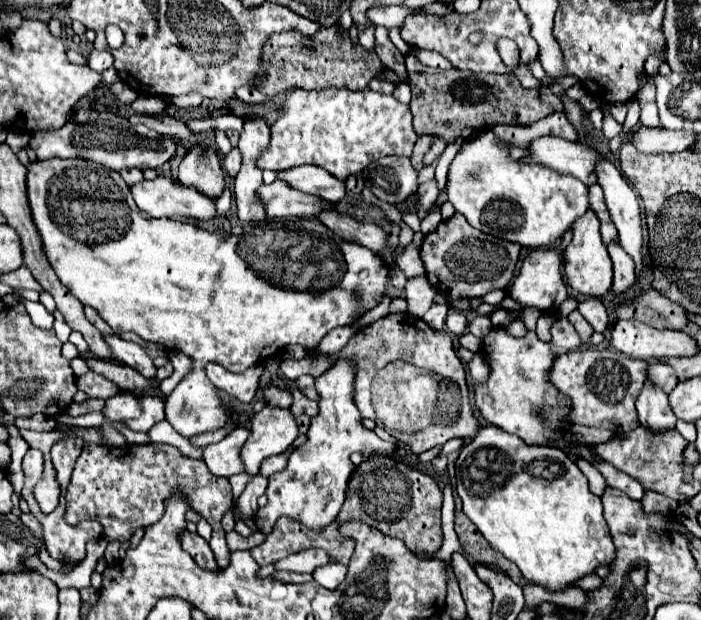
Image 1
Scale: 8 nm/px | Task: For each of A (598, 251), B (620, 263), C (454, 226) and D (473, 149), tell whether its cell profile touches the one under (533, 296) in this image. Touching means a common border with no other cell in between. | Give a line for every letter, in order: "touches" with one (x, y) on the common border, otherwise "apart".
A: touches (562, 262)
B: apart
C: touches (510, 283)
D: touches (551, 246)

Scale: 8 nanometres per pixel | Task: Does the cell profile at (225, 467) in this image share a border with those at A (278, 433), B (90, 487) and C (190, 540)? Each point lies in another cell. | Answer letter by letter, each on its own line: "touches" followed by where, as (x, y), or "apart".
A: touches (240, 450)
B: touches (212, 472)
C: apart

